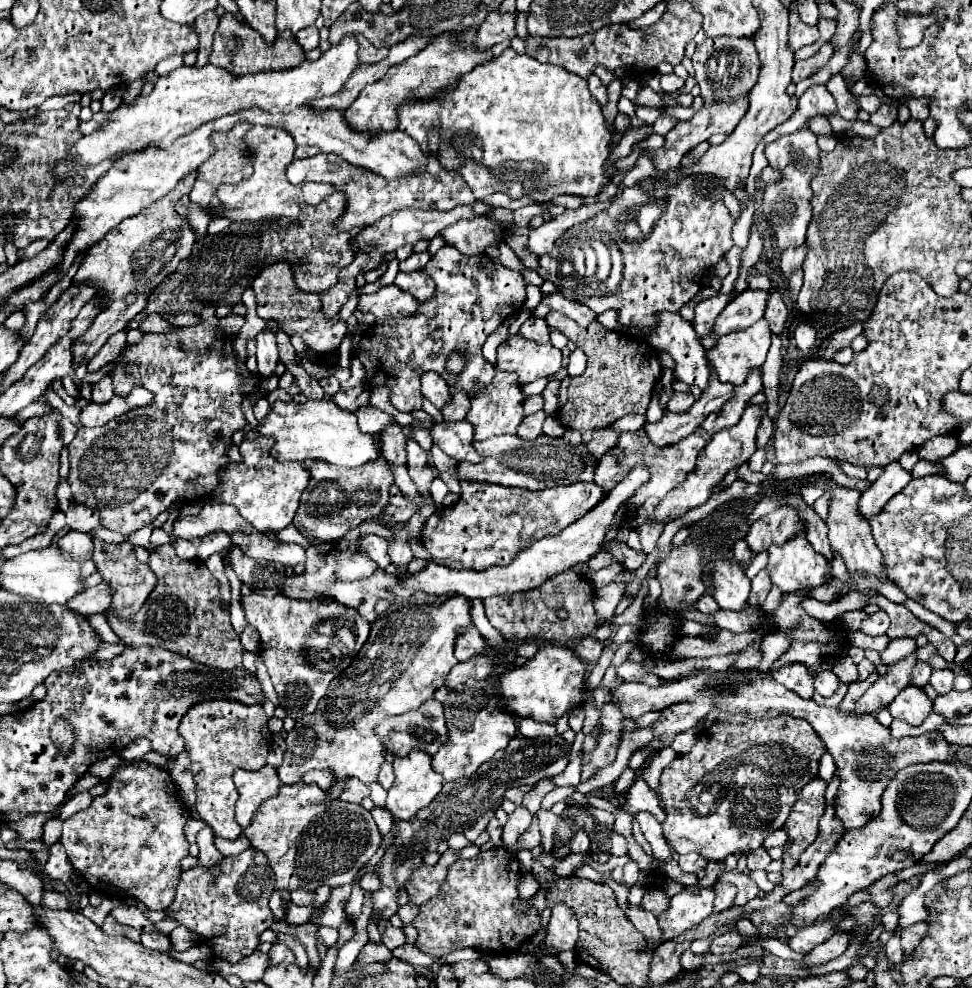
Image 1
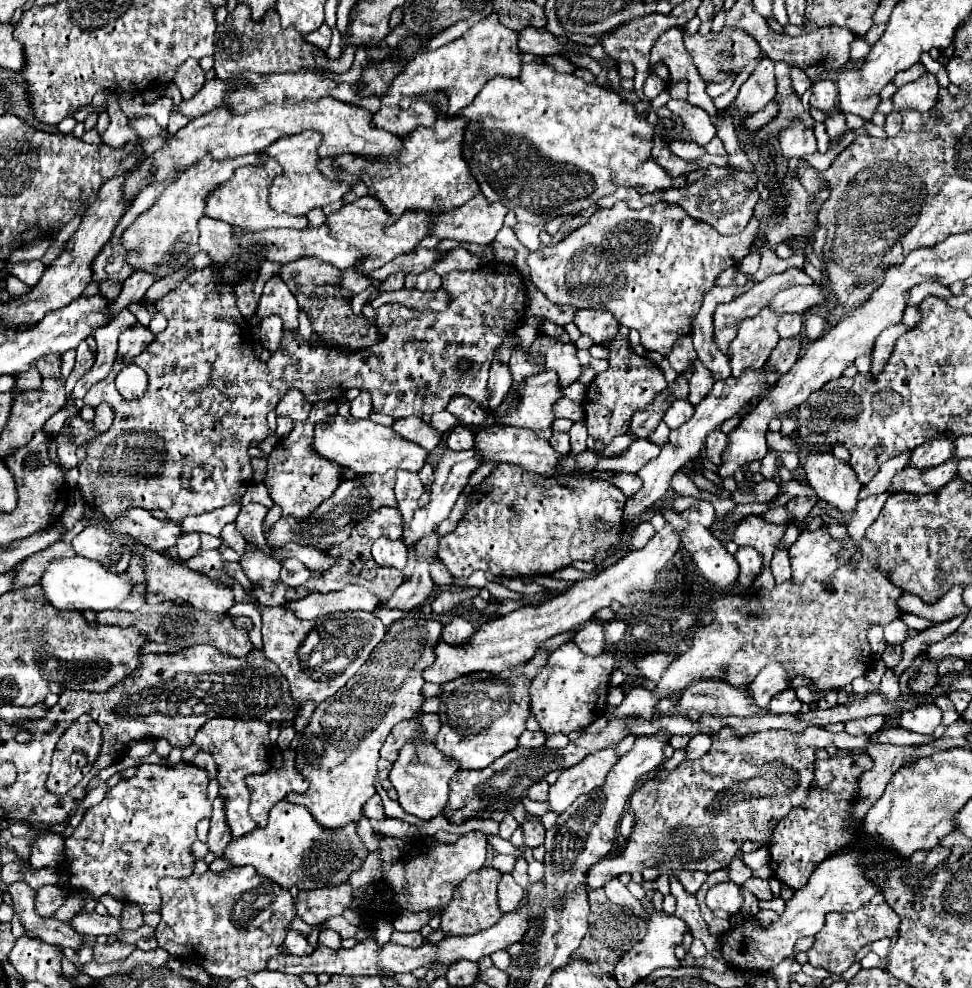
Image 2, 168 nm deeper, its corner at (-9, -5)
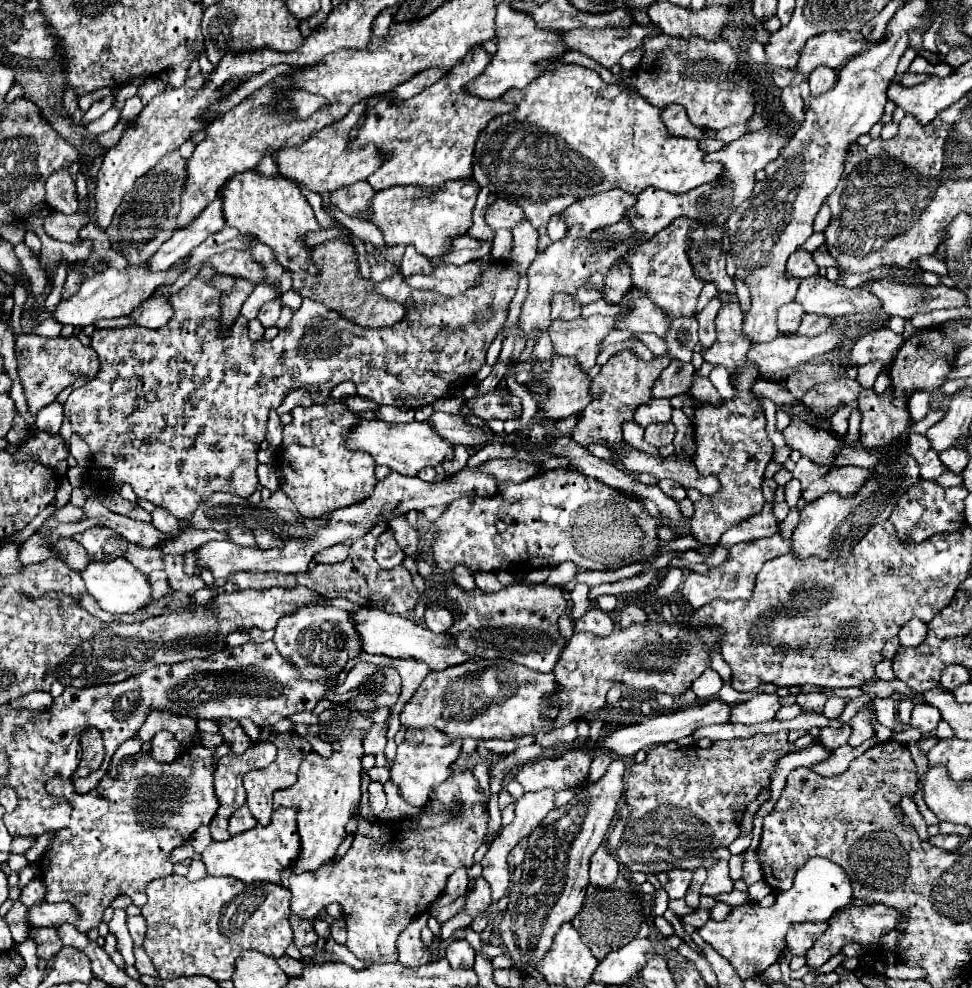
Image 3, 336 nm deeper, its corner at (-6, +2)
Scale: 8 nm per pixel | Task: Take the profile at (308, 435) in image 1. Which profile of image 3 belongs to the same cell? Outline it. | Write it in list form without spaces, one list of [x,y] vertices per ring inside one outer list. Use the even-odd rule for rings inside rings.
[[[362,420],[348,434],[348,444],[352,444],[352,448],[370,452],[370,456],[376,460],[376,464],[388,466],[390,470],[396,470],[398,474],[404,474],[404,476],[416,476],[422,468],[438,466],[438,464],[454,458],[454,444],[450,444],[446,438],[442,438],[428,420],[424,420],[424,422],[414,420],[408,424]]]

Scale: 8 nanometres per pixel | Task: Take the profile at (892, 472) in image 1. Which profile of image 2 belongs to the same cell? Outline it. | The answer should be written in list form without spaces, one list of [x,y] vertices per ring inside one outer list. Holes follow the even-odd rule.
[[[939,437],[939,439],[931,439],[931,443],[925,443],[921,447],[917,447],[911,457],[909,457],[909,467],[917,467],[919,471],[927,471],[947,459],[953,457],[953,441],[947,437]]]

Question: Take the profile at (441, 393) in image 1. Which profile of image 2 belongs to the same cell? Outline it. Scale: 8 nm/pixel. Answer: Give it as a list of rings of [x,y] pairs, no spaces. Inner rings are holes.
[[[457,395],[455,399],[449,401],[447,411],[455,415],[463,425],[483,425],[487,421],[487,413],[479,407],[473,399],[467,399],[467,395]]]

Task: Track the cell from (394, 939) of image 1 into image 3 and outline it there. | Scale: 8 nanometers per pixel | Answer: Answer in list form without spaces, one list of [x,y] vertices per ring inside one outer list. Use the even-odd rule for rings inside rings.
[[[428,912],[412,920],[408,928],[398,938],[398,962],[404,966],[422,966],[432,960],[430,950],[420,940],[420,930],[426,926]]]

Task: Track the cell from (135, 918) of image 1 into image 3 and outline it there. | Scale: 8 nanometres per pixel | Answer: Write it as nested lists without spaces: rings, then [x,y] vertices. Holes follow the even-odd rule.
[[[40,902],[28,908],[26,914],[28,926],[30,928],[42,928],[42,926],[56,926],[56,924],[64,924],[76,922],[76,910],[68,904],[68,902],[60,902],[60,904],[48,904],[48,902]]]

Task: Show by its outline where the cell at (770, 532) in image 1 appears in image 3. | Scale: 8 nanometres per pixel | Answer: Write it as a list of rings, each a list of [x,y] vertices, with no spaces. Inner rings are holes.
[[[800,458],[796,468],[794,468],[794,478],[798,478],[802,482],[802,488],[806,488],[808,484],[812,484],[814,480],[822,478],[826,472],[830,470],[830,466],[822,466],[822,464],[816,464],[812,460],[806,460],[806,458]]]

